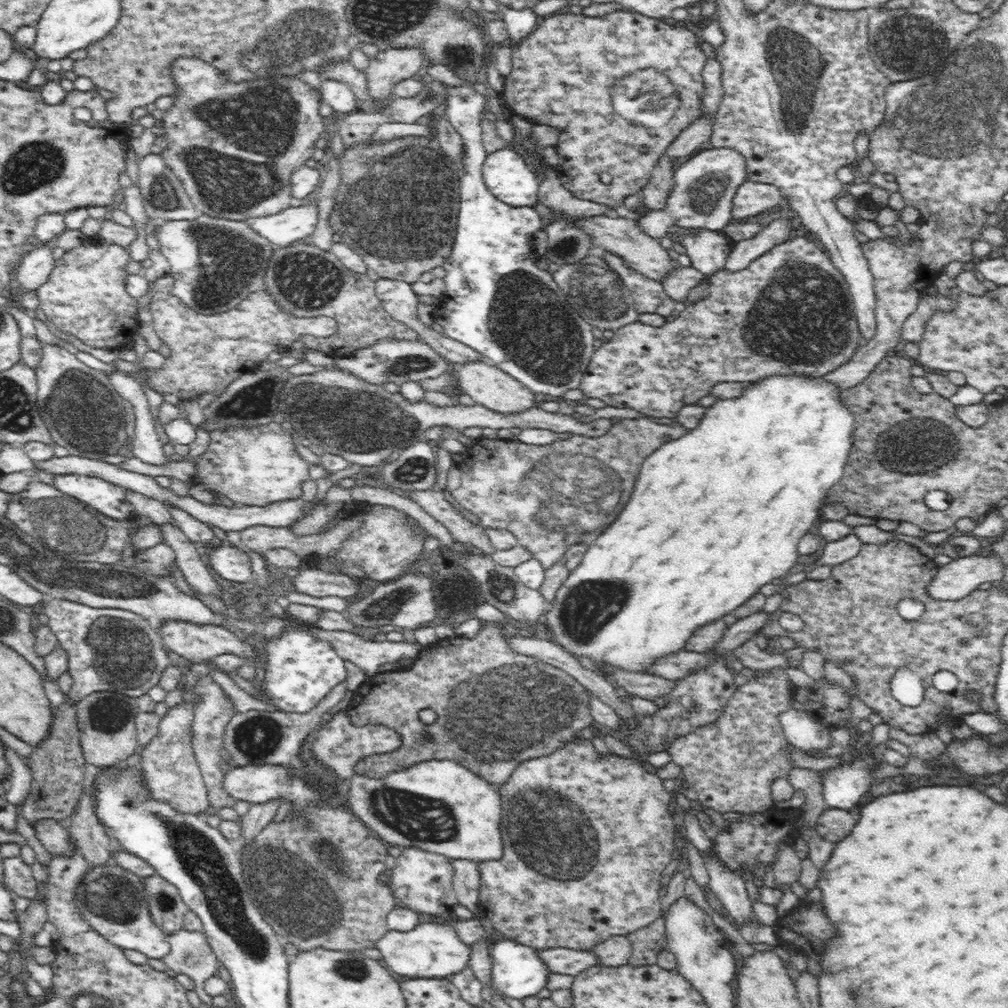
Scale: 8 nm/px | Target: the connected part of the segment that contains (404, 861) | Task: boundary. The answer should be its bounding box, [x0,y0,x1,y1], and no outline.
[389,846,457,915]

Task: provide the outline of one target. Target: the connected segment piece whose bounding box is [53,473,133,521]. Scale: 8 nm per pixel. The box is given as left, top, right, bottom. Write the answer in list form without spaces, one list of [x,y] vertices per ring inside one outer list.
[[[76,473],[58,475],[54,477],[53,486],[113,520],[123,521],[133,511],[126,489],[101,478]]]

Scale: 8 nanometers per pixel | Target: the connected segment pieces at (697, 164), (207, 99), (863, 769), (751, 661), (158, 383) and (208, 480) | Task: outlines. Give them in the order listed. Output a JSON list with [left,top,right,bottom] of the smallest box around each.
[[637,147,747,239],[161,58,324,221],[824,760,876,810],[731,638,788,671],[149,274,340,400],[196,421,308,506]]

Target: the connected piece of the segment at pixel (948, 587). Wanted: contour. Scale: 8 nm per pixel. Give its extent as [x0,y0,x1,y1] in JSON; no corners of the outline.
[928,556,1005,600]

